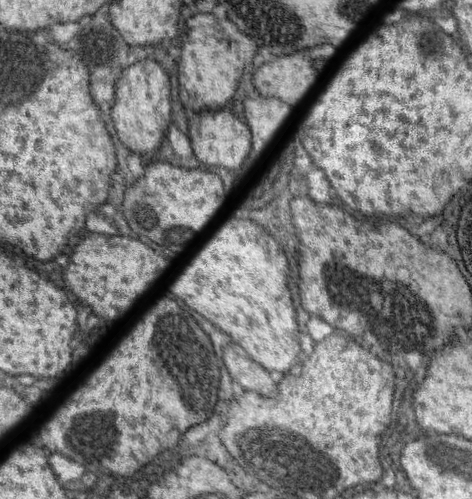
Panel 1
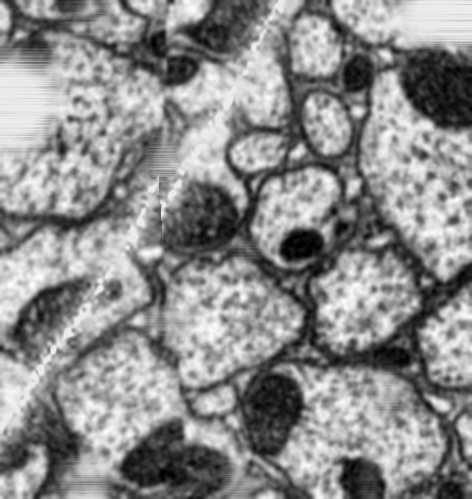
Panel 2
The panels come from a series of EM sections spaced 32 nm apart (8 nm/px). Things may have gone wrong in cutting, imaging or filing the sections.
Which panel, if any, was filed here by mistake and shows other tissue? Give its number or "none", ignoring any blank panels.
none

